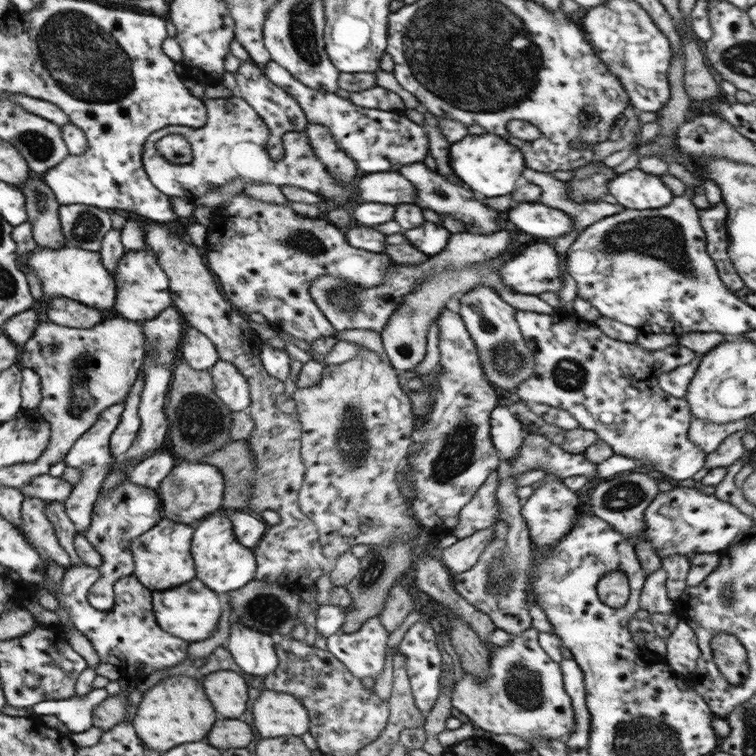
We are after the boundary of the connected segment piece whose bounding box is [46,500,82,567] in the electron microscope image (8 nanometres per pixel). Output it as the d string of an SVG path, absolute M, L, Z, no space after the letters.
M48 500L46 510L47 515L50 516L50 522L54 524L57 536L60 538L60 543L65 547L65 551L69 553L71 561L68 567L81 564L81 558L75 549L75 536L77 536L78 530L65 511L65 503Z

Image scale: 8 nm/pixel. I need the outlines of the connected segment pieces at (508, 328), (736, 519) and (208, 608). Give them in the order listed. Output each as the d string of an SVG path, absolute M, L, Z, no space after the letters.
M477 285L457 297L453 306L476 344L486 380L492 386L496 385L503 390L512 391L532 376L534 355L526 346L518 327L516 316L518 311L502 299L495 289Z
M677 484L672 491L659 492L656 498L645 510L644 520L646 529L640 540L647 541L662 556L684 556L688 552L696 553L722 553L738 536L746 535L754 526L754 521L729 502L718 500L714 494L707 495L698 491L696 487L682 487Z
M190 580L190 584L182 584L182 588L172 588L170 592L154 592L153 609L158 624L166 628L166 632L174 632L174 636L182 636L186 642L206 640L214 634L218 618L220 618L220 596L206 588L200 580Z

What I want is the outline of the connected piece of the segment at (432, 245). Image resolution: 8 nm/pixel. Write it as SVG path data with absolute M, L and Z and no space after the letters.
M424 221L420 226L404 230L402 233L407 236L410 246L414 246L429 258L446 249L451 235L446 227L429 221Z

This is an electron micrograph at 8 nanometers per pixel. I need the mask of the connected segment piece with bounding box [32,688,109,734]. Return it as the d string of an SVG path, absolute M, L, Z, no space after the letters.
M97 688L81 697L66 700L44 700L34 704L34 716L57 716L72 733L82 733L93 726L93 710L109 697L105 688Z

